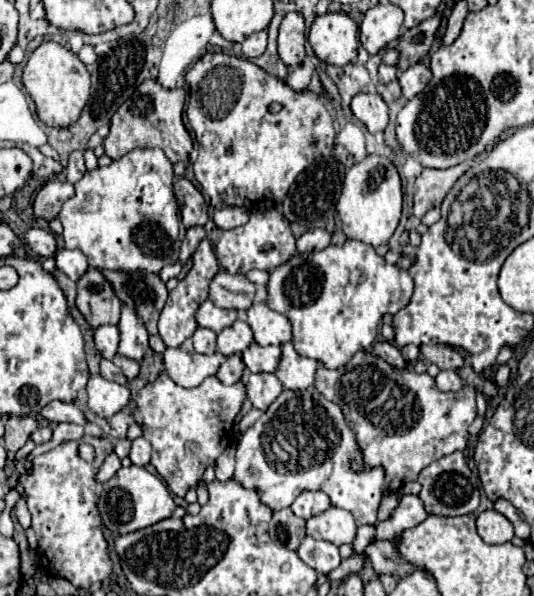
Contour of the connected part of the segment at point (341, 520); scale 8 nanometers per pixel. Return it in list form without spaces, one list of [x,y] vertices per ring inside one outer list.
[[[330,507],[328,511],[310,517],[306,523],[306,533],[314,539],[326,539],[334,545],[352,543],[356,537],[354,517],[338,507]]]

